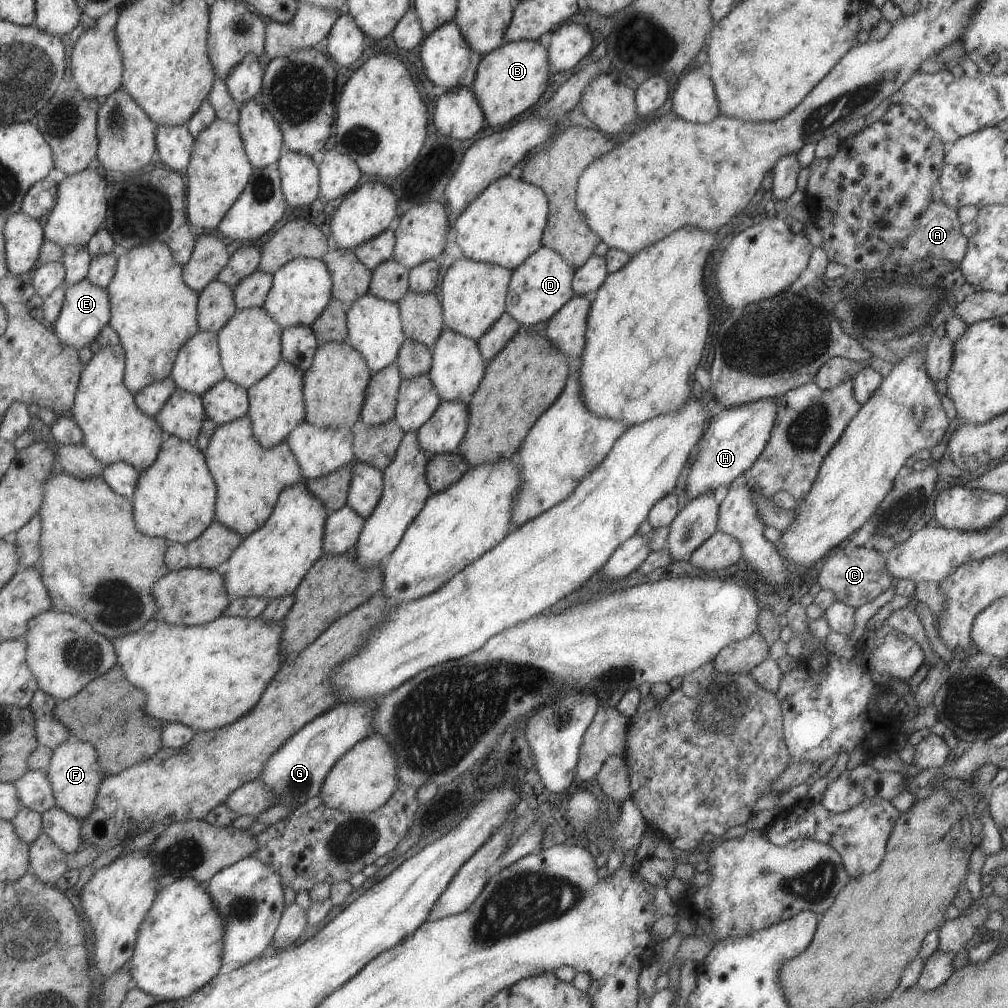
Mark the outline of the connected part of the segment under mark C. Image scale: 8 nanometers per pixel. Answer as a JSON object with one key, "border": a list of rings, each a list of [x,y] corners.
{"border":[[[851,546],[834,551],[832,556],[824,561],[817,582],[823,589],[832,590],[838,601],[857,609],[886,592],[892,586],[892,578],[883,553],[876,549]]]}

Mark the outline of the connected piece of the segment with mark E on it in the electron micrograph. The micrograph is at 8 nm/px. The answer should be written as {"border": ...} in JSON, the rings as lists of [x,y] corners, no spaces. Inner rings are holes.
{"border":[[[88,277],[64,288],[63,307],[57,321],[52,326],[62,342],[79,351],[84,346],[90,346],[91,342],[96,340],[98,333],[109,323],[111,319],[109,294],[107,289],[90,282]]]}

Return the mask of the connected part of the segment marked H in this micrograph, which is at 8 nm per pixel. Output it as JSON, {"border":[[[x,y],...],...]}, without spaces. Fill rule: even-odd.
{"border":[[[776,398],[760,399],[751,403],[729,408],[718,408],[699,444],[699,453],[687,478],[687,496],[696,498],[707,490],[715,491],[717,486],[729,487],[741,480],[745,470],[758,460],[777,417]]]}

